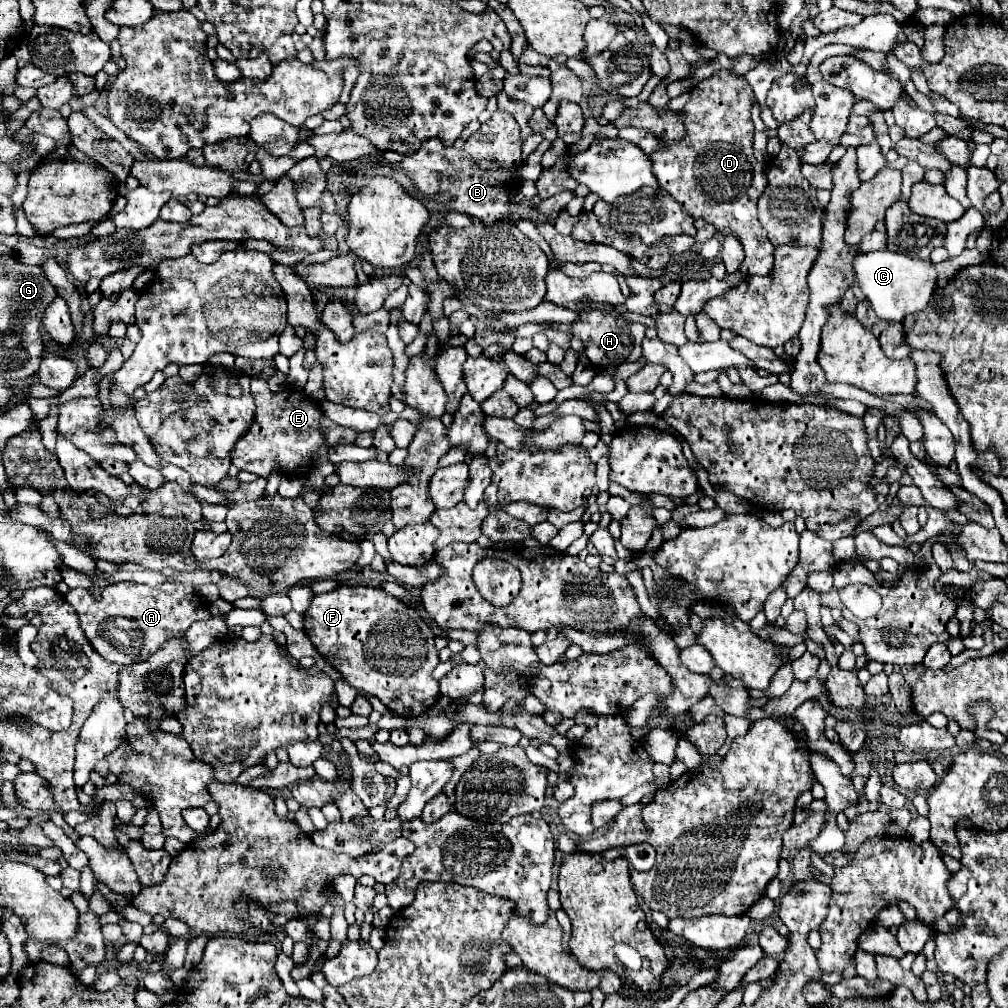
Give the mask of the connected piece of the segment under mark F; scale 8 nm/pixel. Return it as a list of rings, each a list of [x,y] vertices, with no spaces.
[[[341,584],[331,592],[317,594],[311,606],[303,614],[305,632],[311,638],[317,652],[341,672],[341,676],[357,690],[377,696],[393,714],[403,718],[417,718],[427,708],[431,708],[439,698],[439,682],[431,676],[433,668],[439,664],[435,650],[433,628],[417,614],[415,608],[407,606],[395,596],[389,596],[379,586],[349,586]]]

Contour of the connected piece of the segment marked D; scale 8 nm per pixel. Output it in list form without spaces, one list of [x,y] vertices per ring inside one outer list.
[[[729,70],[715,72],[711,78],[691,88],[691,100],[681,110],[687,128],[685,138],[675,144],[661,142],[665,150],[655,150],[649,156],[649,160],[653,162],[651,170],[659,180],[659,186],[669,194],[673,194],[673,198],[679,200],[695,220],[703,218],[711,222],[721,234],[731,230],[731,234],[739,234],[739,238],[743,238],[743,248],[745,248],[745,260],[741,264],[743,274],[769,274],[773,262],[773,246],[767,240],[765,228],[761,228],[757,220],[757,200],[767,186],[767,178],[763,178],[765,164],[763,162],[753,164],[751,140],[755,132],[751,122],[751,104],[753,104],[753,94],[745,76]]]

